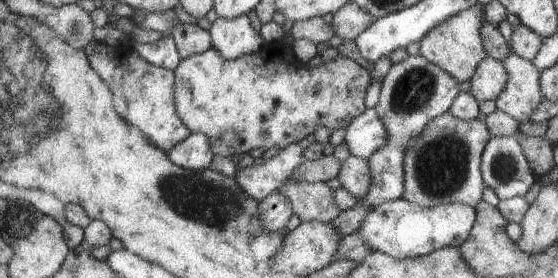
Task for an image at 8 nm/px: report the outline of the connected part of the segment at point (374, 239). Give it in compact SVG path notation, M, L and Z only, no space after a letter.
M396 199L372 208L358 230L370 248L395 259L416 258L442 247L459 248L476 222L476 209L462 203L423 207Z

